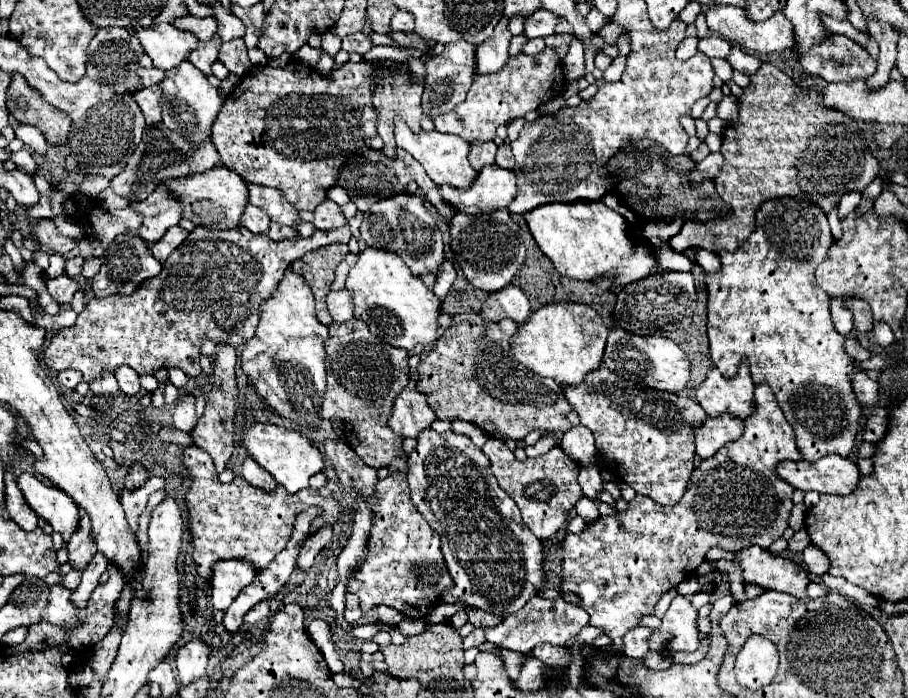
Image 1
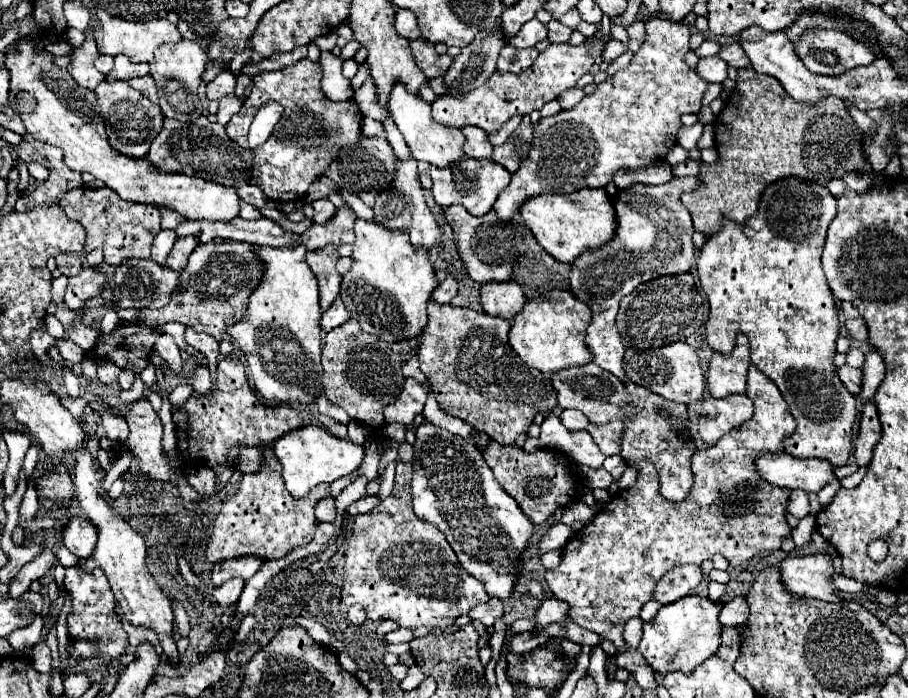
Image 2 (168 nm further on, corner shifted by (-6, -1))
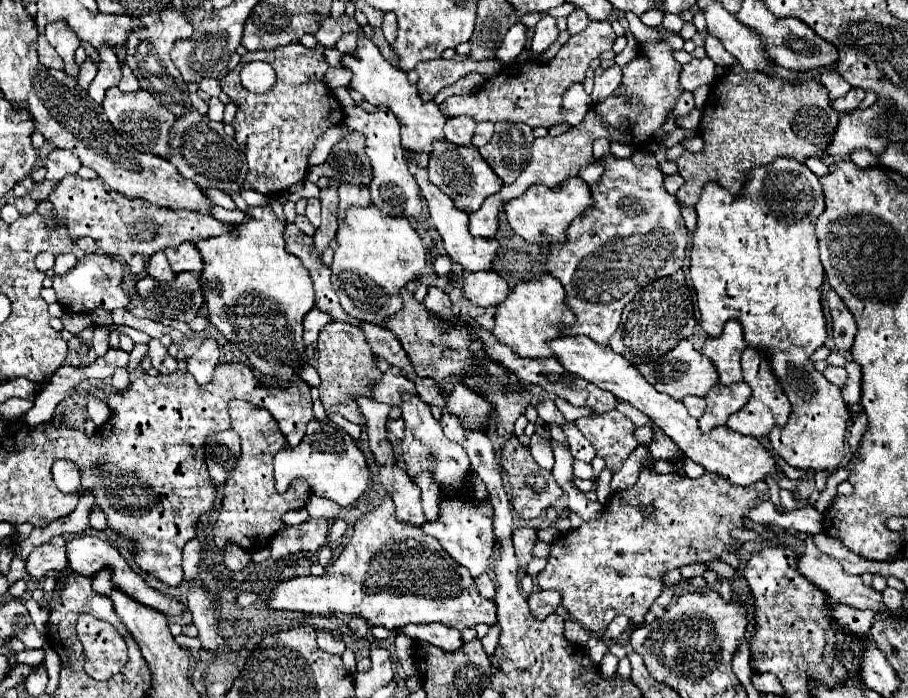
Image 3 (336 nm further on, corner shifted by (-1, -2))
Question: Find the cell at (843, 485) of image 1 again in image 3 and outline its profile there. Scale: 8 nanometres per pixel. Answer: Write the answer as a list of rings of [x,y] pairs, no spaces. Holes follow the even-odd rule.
[[[563,336],[559,340],[553,340],[549,348],[555,352],[555,358],[575,376],[581,376],[599,388],[611,392],[615,398],[631,402],[635,408],[639,408],[643,414],[647,414],[661,430],[683,450],[687,458],[693,462],[705,466],[707,472],[717,472],[723,478],[727,478],[733,484],[749,486],[753,482],[765,480],[765,476],[777,476],[779,468],[773,460],[773,456],[763,448],[763,444],[757,438],[743,436],[739,432],[731,432],[727,426],[713,428],[711,432],[703,434],[697,426],[697,420],[687,412],[683,402],[673,400],[667,394],[657,392],[643,376],[641,372],[631,366],[621,354],[613,352],[609,346],[595,344],[595,340],[587,336]]]

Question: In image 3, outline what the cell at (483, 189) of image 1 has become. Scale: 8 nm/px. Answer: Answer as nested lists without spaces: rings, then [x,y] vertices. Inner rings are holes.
[[[435,140],[427,170],[429,170],[429,180],[439,190],[443,190],[459,210],[467,214],[477,210],[487,196],[499,192],[499,188],[503,186],[499,176],[495,176],[495,172],[487,166],[487,162],[479,156],[475,148],[463,148],[457,144],[449,144],[447,140]]]

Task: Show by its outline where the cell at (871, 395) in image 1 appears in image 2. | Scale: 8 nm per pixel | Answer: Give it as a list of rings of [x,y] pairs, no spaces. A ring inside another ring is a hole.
[[[844,365],[838,369],[838,377],[852,395],[858,395],[862,391],[862,377],[864,377],[862,369],[854,369],[854,367]]]

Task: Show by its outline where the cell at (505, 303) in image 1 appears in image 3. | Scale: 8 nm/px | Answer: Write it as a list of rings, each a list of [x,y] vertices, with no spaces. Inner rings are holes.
[[[463,270],[463,296],[477,306],[497,306],[509,294],[507,282],[493,270],[467,272]]]

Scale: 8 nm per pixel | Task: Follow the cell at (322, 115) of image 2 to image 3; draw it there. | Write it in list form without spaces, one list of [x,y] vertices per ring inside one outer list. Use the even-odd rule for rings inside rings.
[[[287,44],[271,52],[247,52],[241,62],[221,78],[223,92],[237,104],[237,114],[233,120],[235,140],[243,154],[247,156],[247,180],[245,188],[261,192],[269,198],[281,196],[289,186],[305,180],[309,170],[307,158],[315,146],[317,136],[321,136],[331,124],[341,124],[343,112],[335,96],[325,94],[324,73],[328,64],[324,58],[325,47],[305,48],[303,44]],[[253,60],[263,60],[277,72],[277,82],[265,94],[253,94],[243,88],[239,74],[241,68]]]

